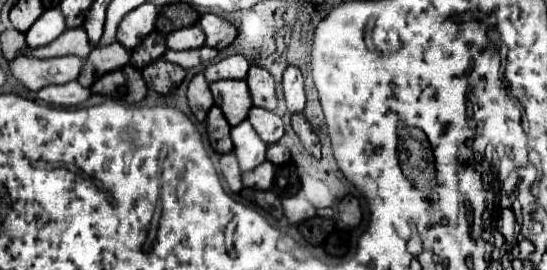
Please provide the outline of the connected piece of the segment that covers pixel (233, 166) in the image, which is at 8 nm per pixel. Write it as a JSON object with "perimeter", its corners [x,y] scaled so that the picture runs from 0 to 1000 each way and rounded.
{"perimeter":[[[413,567],[402,589],[410,589],[410,596],[402,596],[402,626],[406,626],[406,648],[410,648],[420,707],[435,715],[442,700],[442,633],[435,619],[431,574],[428,567]]]}

